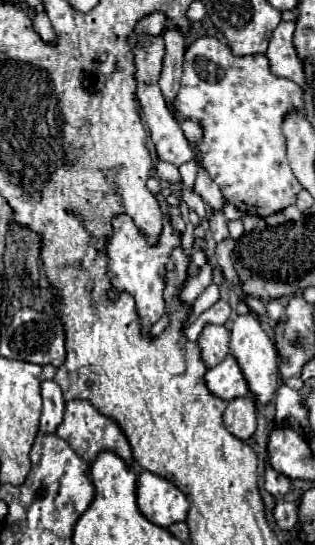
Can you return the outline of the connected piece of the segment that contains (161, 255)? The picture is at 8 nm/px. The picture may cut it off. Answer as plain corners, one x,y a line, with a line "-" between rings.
119,216
113,220
113,236
107,244
107,256
111,258
109,262
109,274
111,274
111,284
113,290
109,292
111,298
117,296
119,290
127,290
135,302
137,302
137,312
143,320
143,334
149,334
149,328
165,314
165,302
163,302
163,288
165,288
165,264
169,260
171,250
179,244
181,236
179,232
171,226
171,222
165,218
163,234
157,246
147,246
143,234
137,230
133,220
129,216

